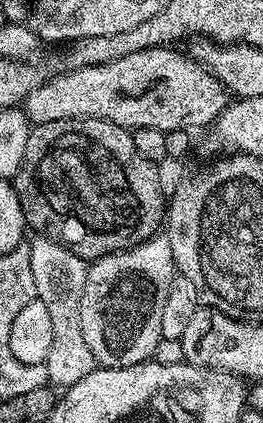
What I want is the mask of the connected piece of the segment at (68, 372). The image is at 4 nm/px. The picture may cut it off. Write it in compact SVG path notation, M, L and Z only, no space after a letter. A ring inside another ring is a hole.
M47 237L29 242L27 248L30 273L34 273L36 298L42 301L42 305L46 305L50 317L50 353L44 358L42 366L48 370L49 384L67 389L82 381L82 377L86 377L98 366L94 353L90 353L90 345L86 345L86 337L82 337L80 320L82 289L86 289L89 264L64 244L56 243Z

